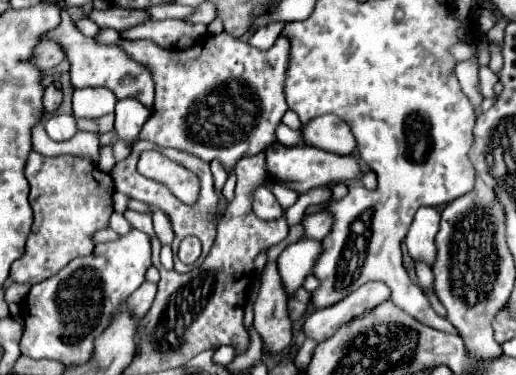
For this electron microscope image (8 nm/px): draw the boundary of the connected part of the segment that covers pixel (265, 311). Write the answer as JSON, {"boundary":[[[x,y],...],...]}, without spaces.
{"boundary":[[[270,260],[262,270],[260,290],[254,302],[254,328],[264,338],[264,350],[268,354],[276,354],[284,350],[292,340],[292,322],[286,312],[286,296],[284,296],[284,288],[280,288],[280,274],[276,272],[276,260]]]}

